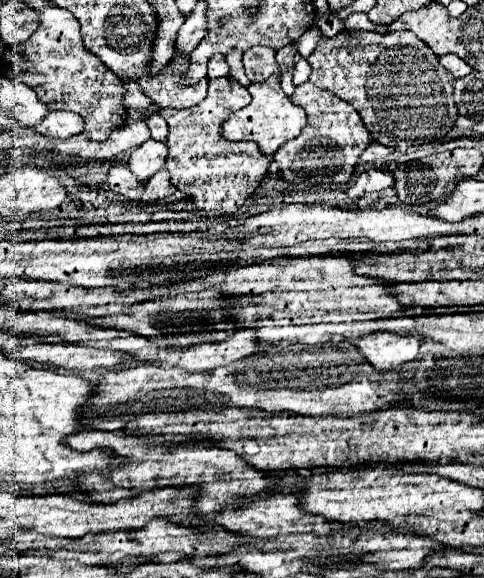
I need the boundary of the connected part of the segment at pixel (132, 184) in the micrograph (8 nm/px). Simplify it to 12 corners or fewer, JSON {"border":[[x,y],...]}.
{"border":[[127,165],[107,173],[109,189],[129,199],[143,195],[141,183]]}

